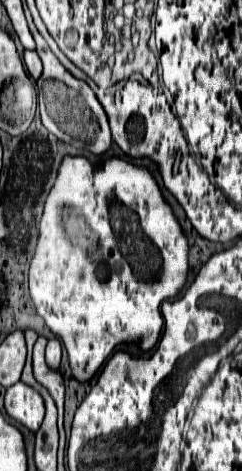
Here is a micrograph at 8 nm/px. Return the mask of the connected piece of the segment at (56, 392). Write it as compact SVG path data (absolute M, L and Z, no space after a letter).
M38 337L36 345L34 345L34 377L50 391L52 399L56 401L58 407L58 419L62 419L62 411L64 411L64 375L60 369L52 369L46 365L44 361L44 349L46 349L46 337Z

